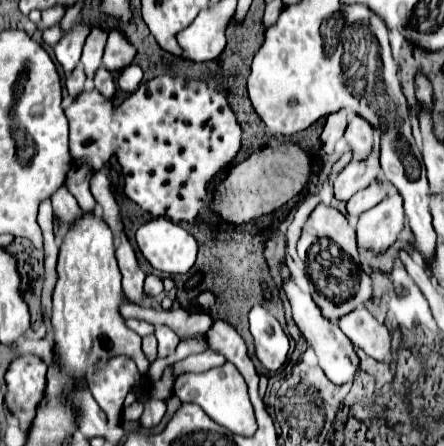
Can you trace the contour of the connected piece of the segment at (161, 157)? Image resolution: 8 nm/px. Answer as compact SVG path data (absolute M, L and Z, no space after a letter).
M157 76L143 82L119 106L111 98L103 98L99 90L83 90L65 106L69 120L69 152L73 162L89 166L93 172L105 170L115 156L121 166L123 190L145 212L155 218L169 218L177 224L193 224L213 194L215 178L221 174L243 148L243 128L227 104L227 98L211 88L205 80L185 76Z

